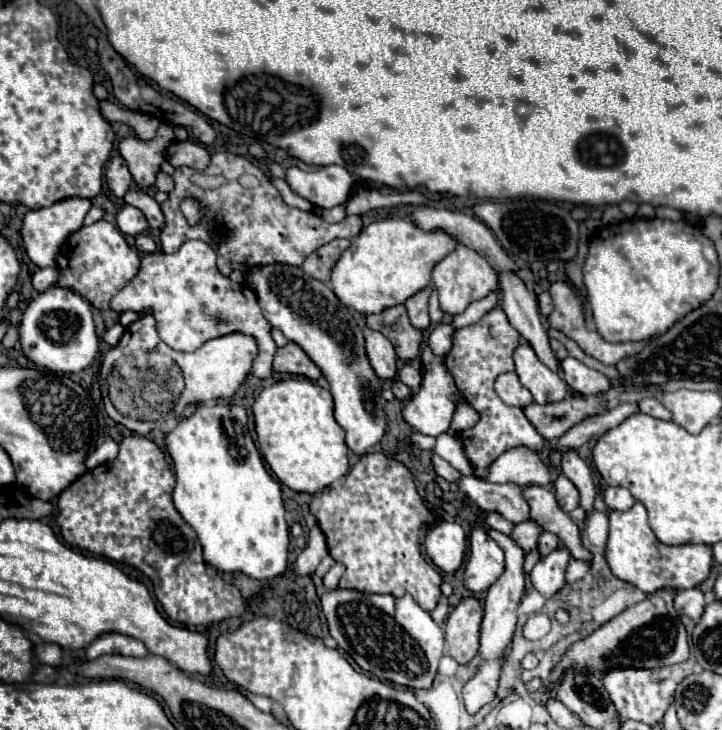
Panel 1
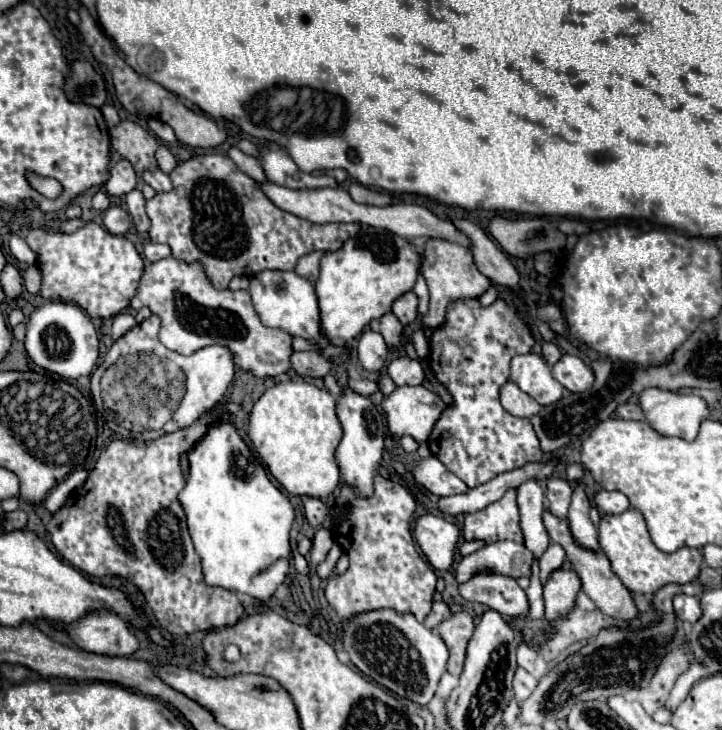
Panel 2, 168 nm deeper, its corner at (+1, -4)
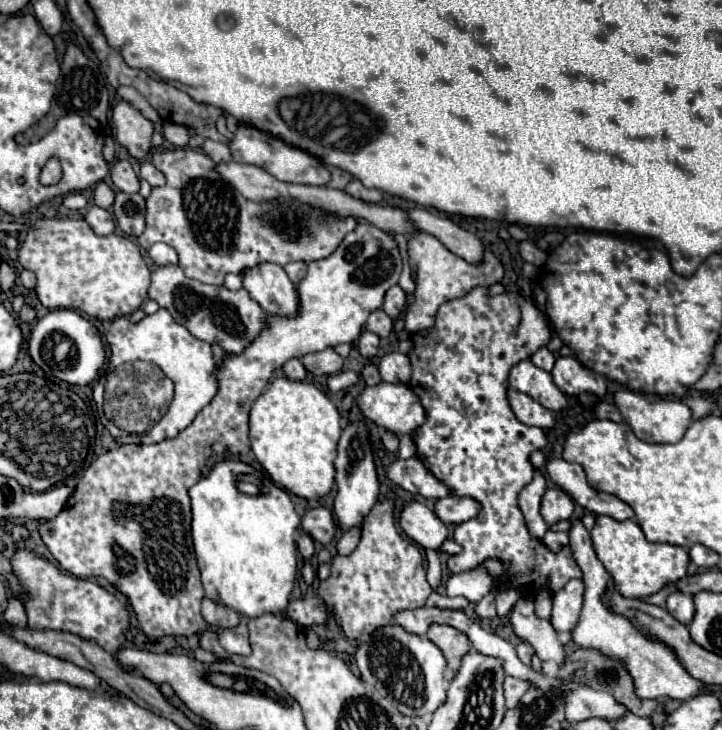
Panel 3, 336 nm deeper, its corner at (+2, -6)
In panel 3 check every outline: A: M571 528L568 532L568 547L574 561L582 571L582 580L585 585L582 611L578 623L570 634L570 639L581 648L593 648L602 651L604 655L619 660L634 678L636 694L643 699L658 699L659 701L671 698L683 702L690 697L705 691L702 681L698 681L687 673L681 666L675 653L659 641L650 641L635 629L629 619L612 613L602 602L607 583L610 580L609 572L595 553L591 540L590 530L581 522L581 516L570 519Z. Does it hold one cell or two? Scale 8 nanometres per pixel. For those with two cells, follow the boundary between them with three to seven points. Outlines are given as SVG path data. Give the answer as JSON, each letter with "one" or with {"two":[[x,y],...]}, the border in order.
{"A":"one"}

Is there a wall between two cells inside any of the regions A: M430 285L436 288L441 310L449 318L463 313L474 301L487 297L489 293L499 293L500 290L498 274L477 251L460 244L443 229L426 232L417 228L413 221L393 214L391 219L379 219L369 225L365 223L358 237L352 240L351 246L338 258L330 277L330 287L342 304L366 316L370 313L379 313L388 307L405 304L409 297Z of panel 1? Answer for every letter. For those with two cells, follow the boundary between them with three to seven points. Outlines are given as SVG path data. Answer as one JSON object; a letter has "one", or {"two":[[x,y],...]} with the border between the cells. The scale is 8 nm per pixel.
{"A":{"two":[[460,244],[434,266],[431,272],[432,284]]}}

